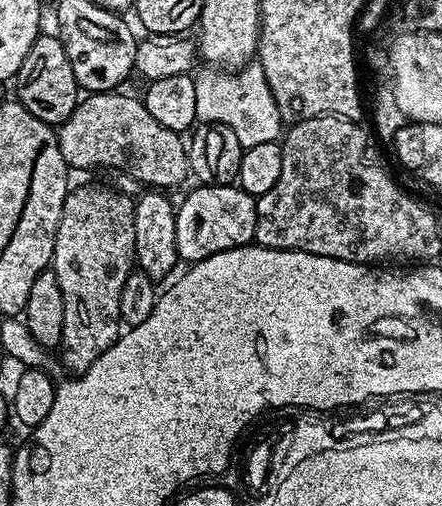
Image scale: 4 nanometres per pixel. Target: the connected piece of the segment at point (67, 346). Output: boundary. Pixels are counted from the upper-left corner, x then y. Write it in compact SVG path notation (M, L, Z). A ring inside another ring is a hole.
M74 186L65 198L63 213L59 217L59 229L55 233L51 270L59 281L63 293L63 333L59 348L59 359L69 373L85 371L107 349L123 331L120 315L120 294L124 282L135 271L135 209L134 200L123 192L109 187Z

